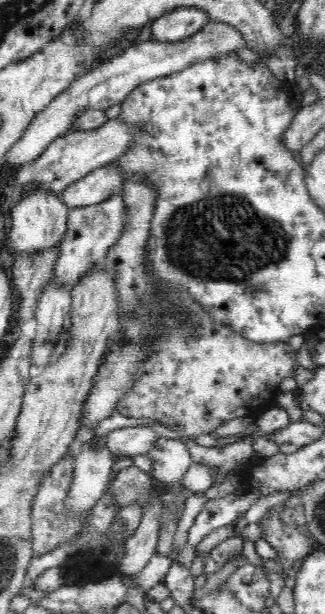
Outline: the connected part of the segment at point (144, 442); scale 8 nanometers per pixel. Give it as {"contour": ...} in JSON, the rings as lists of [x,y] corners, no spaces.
{"contour":[[[151,426],[125,427],[110,431],[103,437],[105,446],[115,455],[115,458],[135,455],[145,455],[153,449],[159,439],[157,431]]]}

